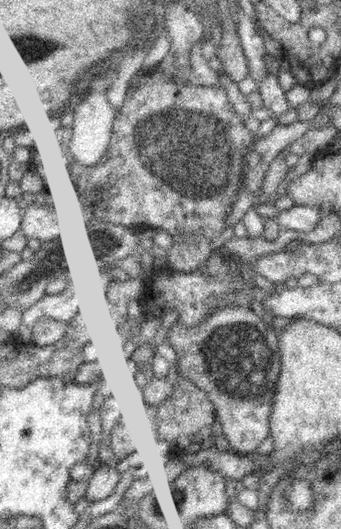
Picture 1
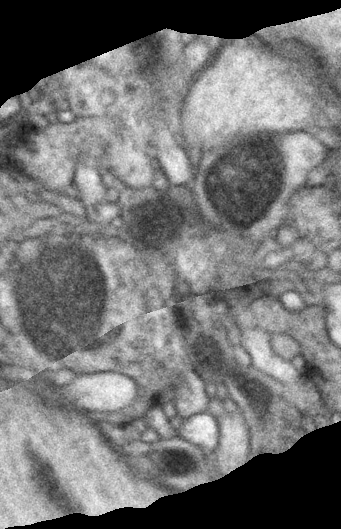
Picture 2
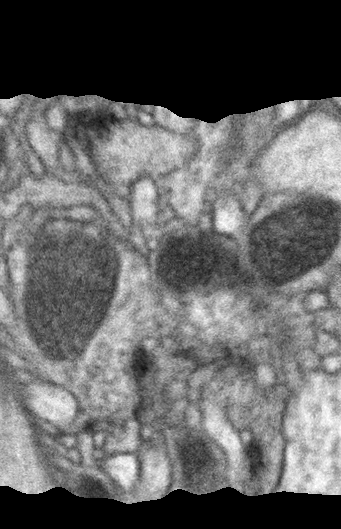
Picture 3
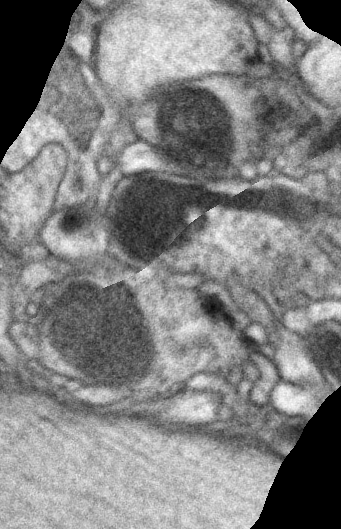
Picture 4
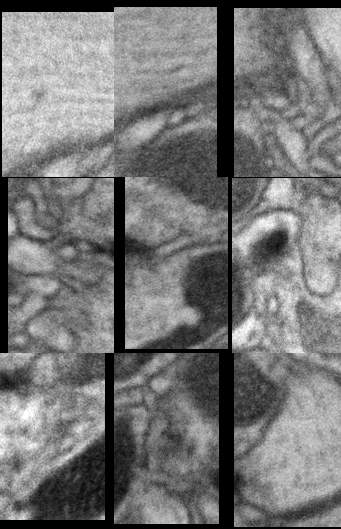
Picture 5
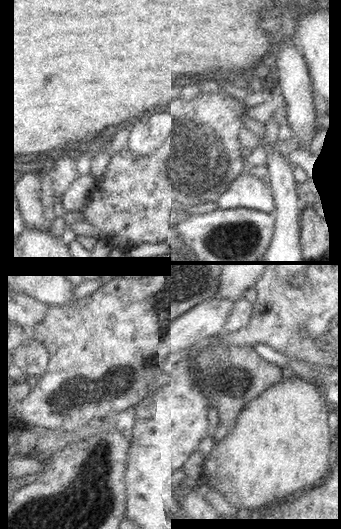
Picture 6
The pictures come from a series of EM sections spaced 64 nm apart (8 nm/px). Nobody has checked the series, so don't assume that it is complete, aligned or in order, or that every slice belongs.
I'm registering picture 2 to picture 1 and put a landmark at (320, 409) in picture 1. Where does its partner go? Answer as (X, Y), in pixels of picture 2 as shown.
(260, 92)

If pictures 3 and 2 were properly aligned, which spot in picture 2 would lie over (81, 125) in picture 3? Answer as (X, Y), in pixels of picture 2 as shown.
(9, 149)

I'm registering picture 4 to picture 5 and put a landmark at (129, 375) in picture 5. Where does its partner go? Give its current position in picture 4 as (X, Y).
(281, 188)

